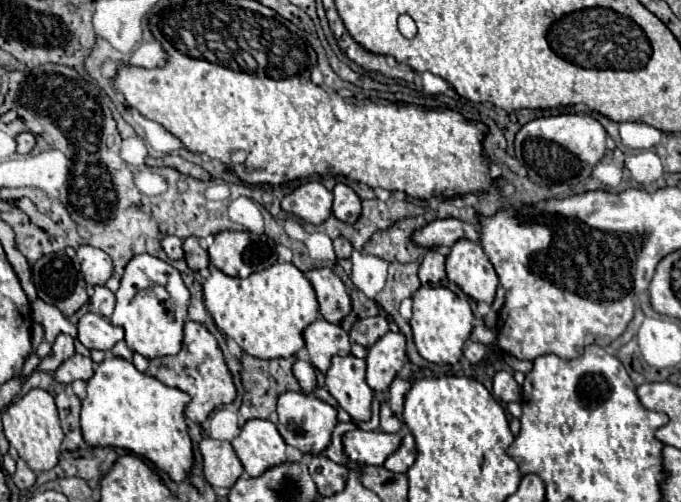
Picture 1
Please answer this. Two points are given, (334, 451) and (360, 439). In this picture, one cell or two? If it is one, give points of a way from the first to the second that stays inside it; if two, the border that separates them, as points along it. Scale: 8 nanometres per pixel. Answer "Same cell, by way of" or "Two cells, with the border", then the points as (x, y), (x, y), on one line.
Two cells, with the border (355, 465), (345, 455), (345, 453), (343, 453), (344, 446), (342, 444), (342, 438), (346, 432), (351, 432), (352, 430), (358, 429)

